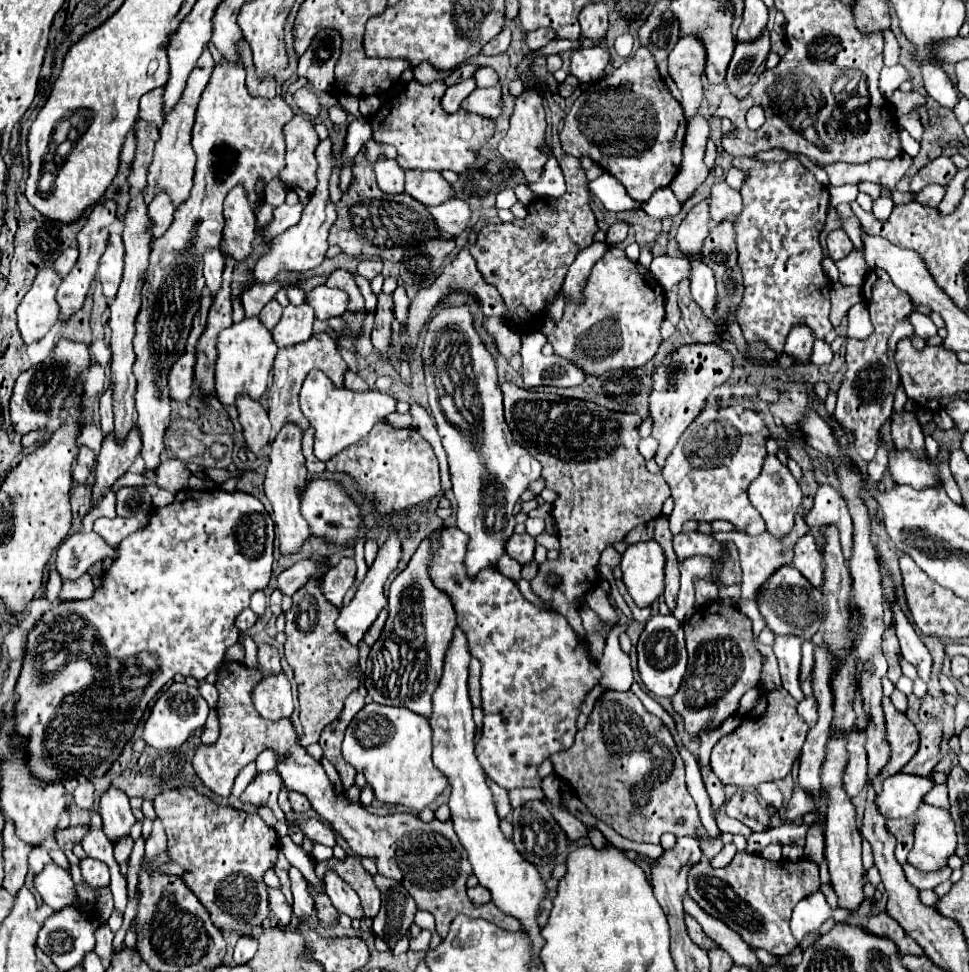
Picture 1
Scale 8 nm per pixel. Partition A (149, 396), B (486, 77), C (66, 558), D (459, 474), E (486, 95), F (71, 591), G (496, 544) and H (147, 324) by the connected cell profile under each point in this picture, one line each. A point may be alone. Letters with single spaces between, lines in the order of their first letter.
A H
B
C
D G
E
F

